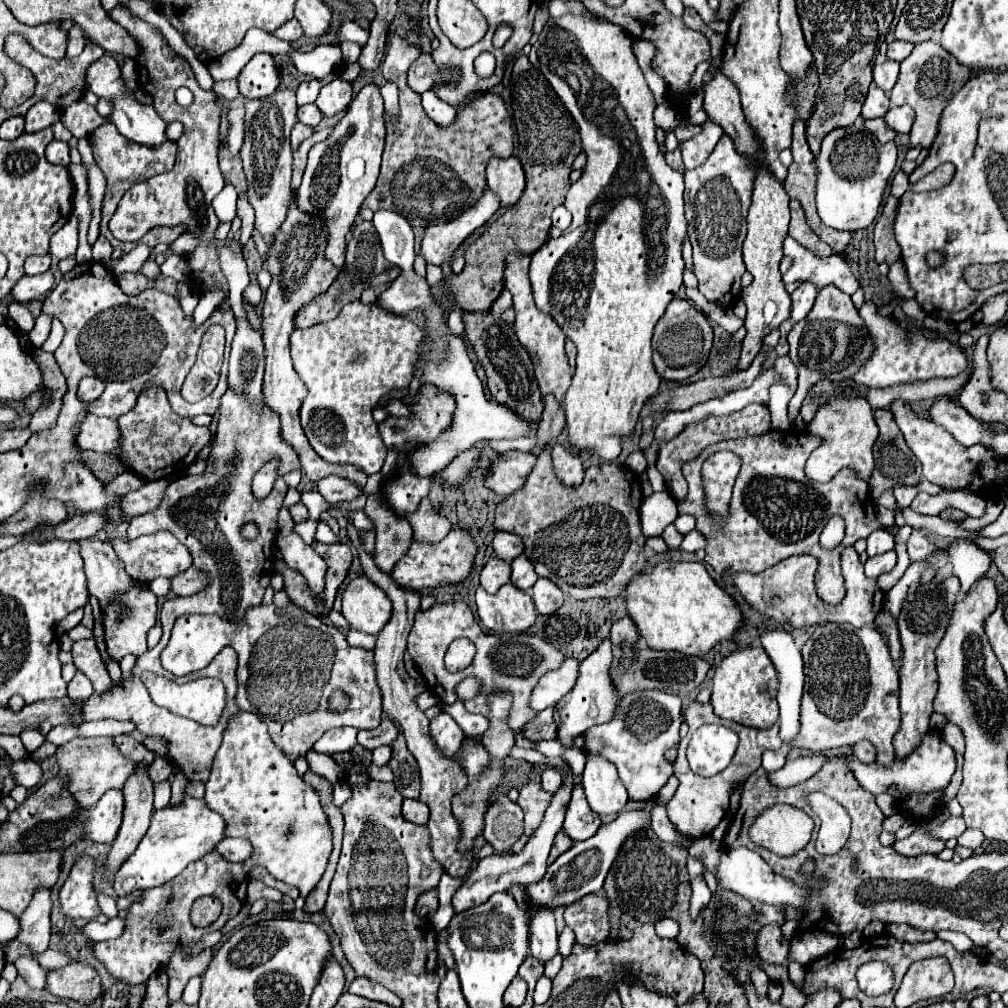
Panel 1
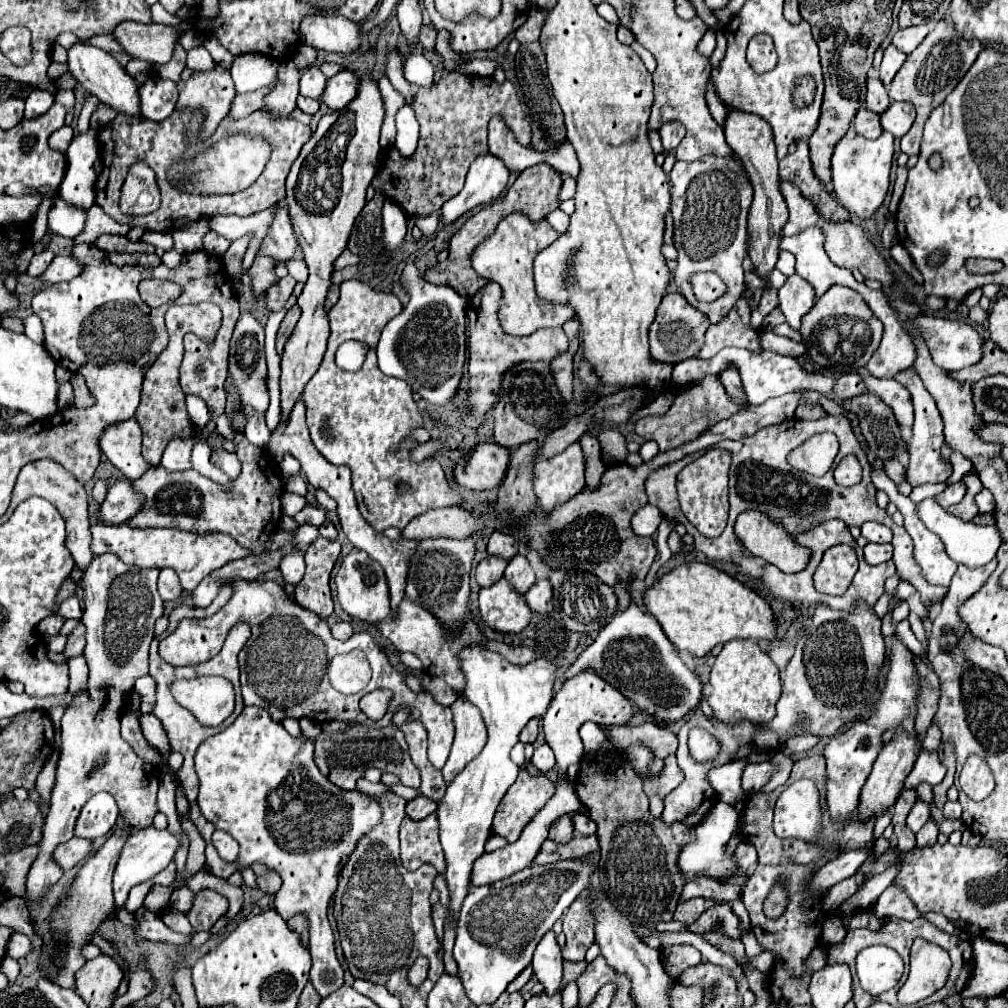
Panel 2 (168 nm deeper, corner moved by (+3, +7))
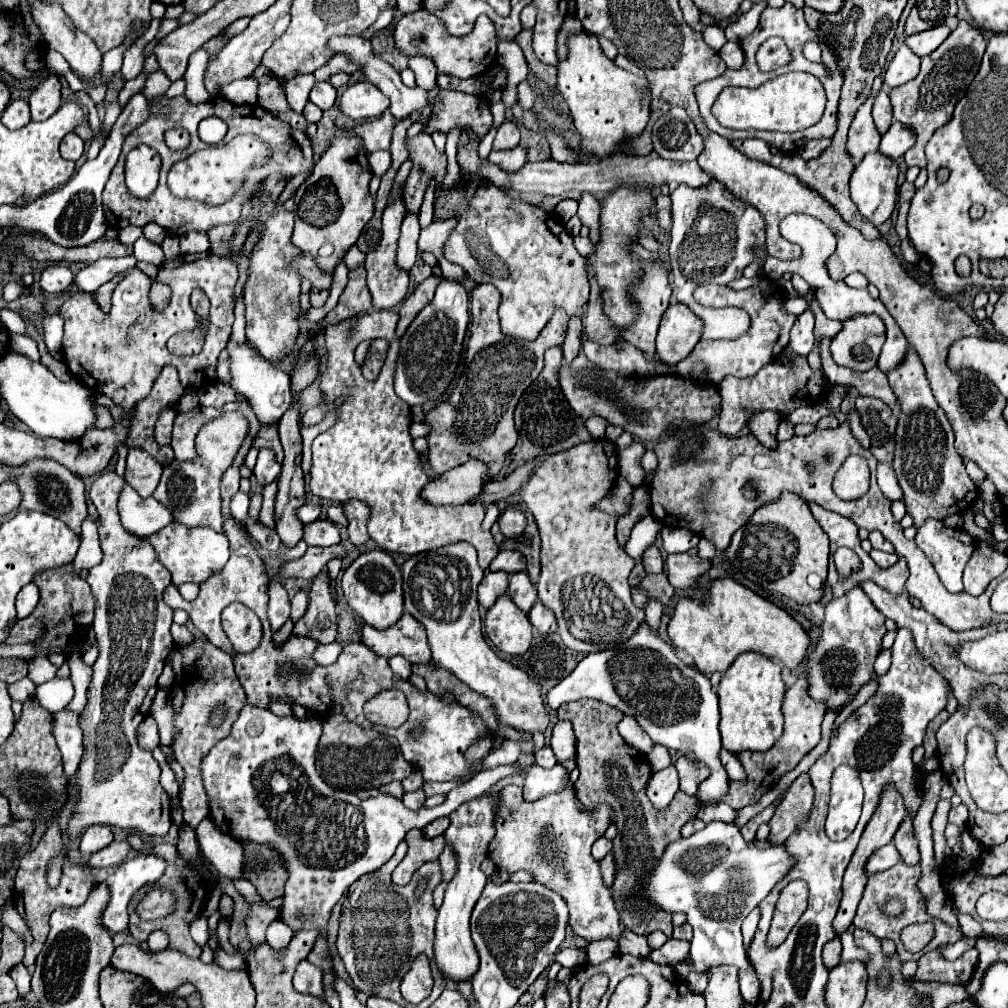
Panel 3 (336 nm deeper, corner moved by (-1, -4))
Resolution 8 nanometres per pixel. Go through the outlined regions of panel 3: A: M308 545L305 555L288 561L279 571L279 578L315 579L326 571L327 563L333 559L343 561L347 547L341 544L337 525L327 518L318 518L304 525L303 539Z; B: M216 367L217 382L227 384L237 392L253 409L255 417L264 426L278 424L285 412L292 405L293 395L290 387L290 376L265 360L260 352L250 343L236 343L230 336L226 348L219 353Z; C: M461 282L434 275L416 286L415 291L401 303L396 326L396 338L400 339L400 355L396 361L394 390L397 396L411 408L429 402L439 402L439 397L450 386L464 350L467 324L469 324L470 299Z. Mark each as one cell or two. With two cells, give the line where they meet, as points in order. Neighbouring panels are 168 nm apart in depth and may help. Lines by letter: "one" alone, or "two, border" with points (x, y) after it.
A: two, border (340, 543), (327, 546), (314, 544), (308, 546)
B: two, border (226, 348), (230, 360), (228, 384)
C: two, border (440, 278), (432, 298), (416, 314), (400, 339)

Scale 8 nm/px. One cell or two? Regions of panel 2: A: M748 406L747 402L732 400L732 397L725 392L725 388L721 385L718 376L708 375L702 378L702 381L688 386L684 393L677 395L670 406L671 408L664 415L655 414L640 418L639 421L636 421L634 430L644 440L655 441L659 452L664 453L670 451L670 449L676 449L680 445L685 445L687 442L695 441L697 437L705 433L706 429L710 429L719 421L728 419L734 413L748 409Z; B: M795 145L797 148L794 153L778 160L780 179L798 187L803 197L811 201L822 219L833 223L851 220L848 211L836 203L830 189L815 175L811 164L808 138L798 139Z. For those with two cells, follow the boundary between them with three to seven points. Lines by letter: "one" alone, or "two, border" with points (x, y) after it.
A: one
B: one

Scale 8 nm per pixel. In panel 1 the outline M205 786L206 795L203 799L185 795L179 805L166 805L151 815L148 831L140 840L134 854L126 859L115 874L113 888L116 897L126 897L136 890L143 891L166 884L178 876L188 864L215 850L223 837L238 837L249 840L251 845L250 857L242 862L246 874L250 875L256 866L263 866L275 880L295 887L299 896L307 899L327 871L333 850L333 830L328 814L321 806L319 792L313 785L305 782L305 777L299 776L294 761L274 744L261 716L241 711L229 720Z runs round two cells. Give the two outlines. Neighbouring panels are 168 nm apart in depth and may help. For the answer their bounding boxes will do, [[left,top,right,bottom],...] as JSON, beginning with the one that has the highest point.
[[203,711,333,899],[113,795,225,897]]

